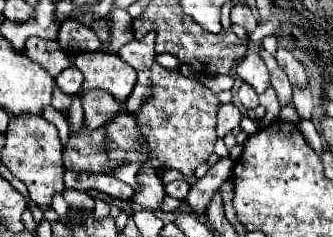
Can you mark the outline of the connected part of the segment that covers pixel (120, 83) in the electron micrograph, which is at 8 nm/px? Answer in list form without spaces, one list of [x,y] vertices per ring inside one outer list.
[[[82,51],[74,57],[74,65],[84,75],[82,89],[110,91],[120,103],[124,103],[134,89],[136,71],[114,53]]]

